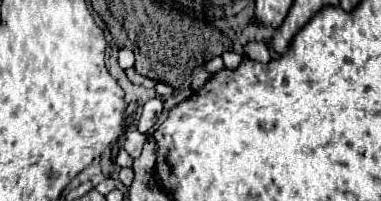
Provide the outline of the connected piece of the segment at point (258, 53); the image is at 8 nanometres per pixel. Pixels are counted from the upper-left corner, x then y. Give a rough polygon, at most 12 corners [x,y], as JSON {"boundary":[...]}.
{"boundary":[[249,42],[245,52],[251,60],[271,60],[271,54],[263,42]]}

